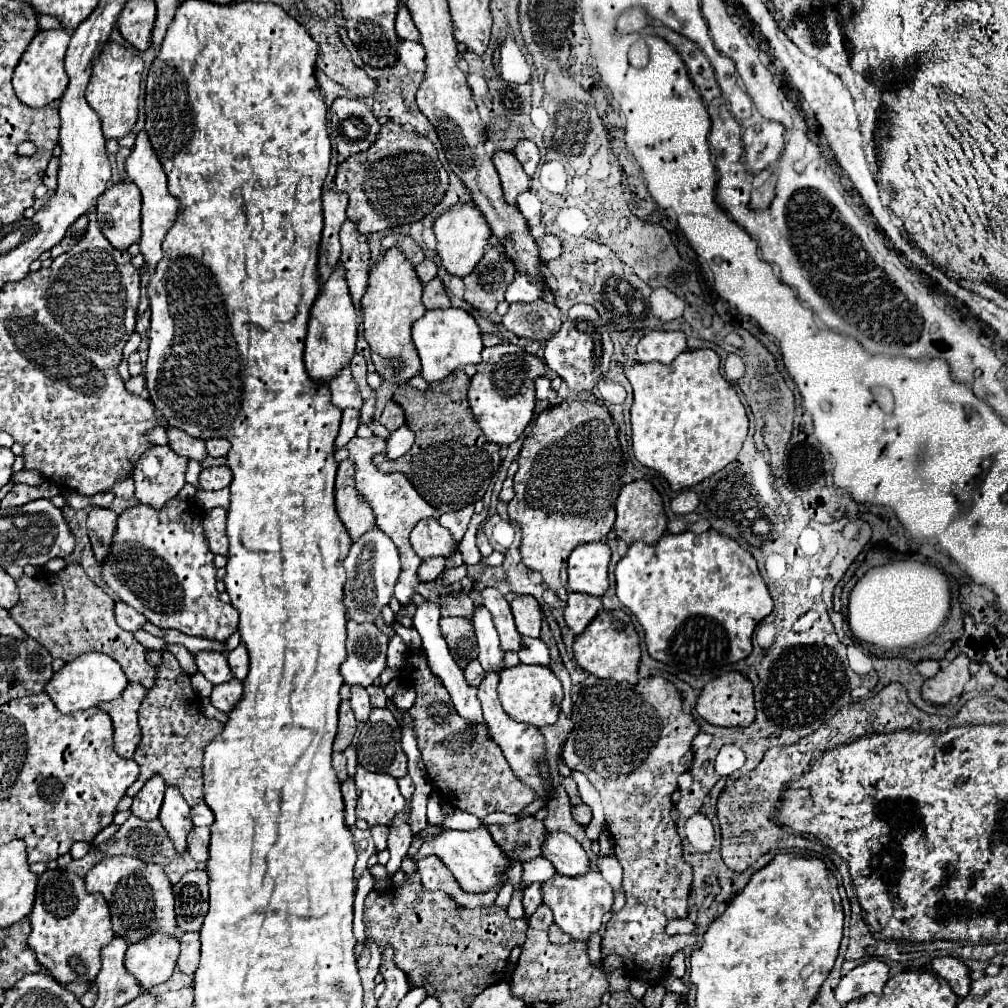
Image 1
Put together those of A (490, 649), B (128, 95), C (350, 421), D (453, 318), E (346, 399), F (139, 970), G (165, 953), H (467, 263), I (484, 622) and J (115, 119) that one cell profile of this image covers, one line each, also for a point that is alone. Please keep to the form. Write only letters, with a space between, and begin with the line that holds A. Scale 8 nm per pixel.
A I
B J
C
D
E
F G
H

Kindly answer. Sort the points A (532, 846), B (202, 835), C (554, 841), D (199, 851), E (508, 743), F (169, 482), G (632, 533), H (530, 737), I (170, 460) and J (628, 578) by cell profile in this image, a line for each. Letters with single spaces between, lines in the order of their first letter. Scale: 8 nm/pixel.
A
B D
C
E H
F I
G
J

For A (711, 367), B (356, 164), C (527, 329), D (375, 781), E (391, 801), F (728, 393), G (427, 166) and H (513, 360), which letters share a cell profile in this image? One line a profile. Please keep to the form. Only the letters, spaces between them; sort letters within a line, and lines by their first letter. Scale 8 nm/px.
A F
B G
C
D E
H

